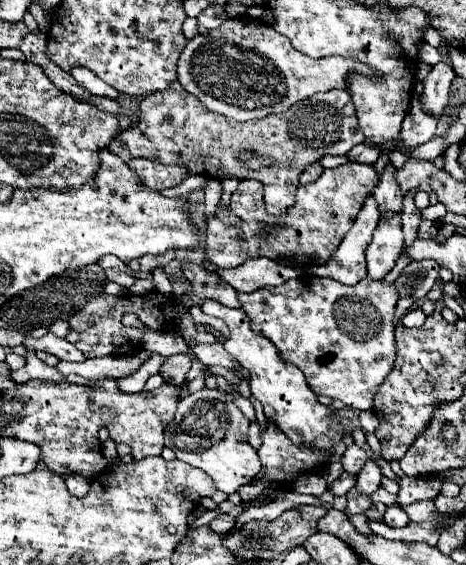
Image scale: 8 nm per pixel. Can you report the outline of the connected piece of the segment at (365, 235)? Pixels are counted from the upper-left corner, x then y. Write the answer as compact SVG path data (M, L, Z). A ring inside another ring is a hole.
M368 194L358 218L354 220L350 232L344 236L340 246L334 250L332 258L328 258L324 264L312 264L308 266L308 272L314 276L328 276L342 284L356 284L366 276L366 260L364 250L370 244L370 234L374 232L374 226L378 224L380 212L374 194Z

